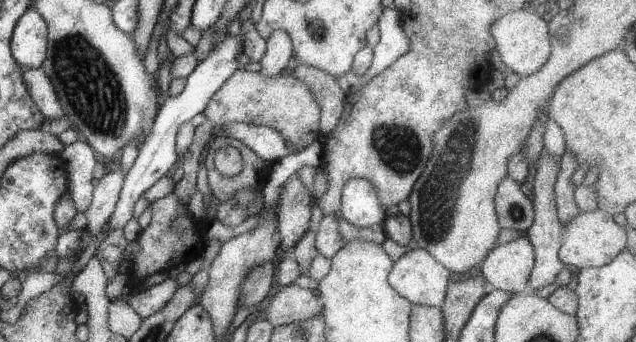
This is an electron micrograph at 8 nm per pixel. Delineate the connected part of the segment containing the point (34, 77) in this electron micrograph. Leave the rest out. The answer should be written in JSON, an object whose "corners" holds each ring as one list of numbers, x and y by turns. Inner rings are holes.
{"corners":[[27,68,23,71,23,83,25,83,27,93,44,120,50,123,61,119,64,112,59,106,59,101,45,73,40,68]]}

